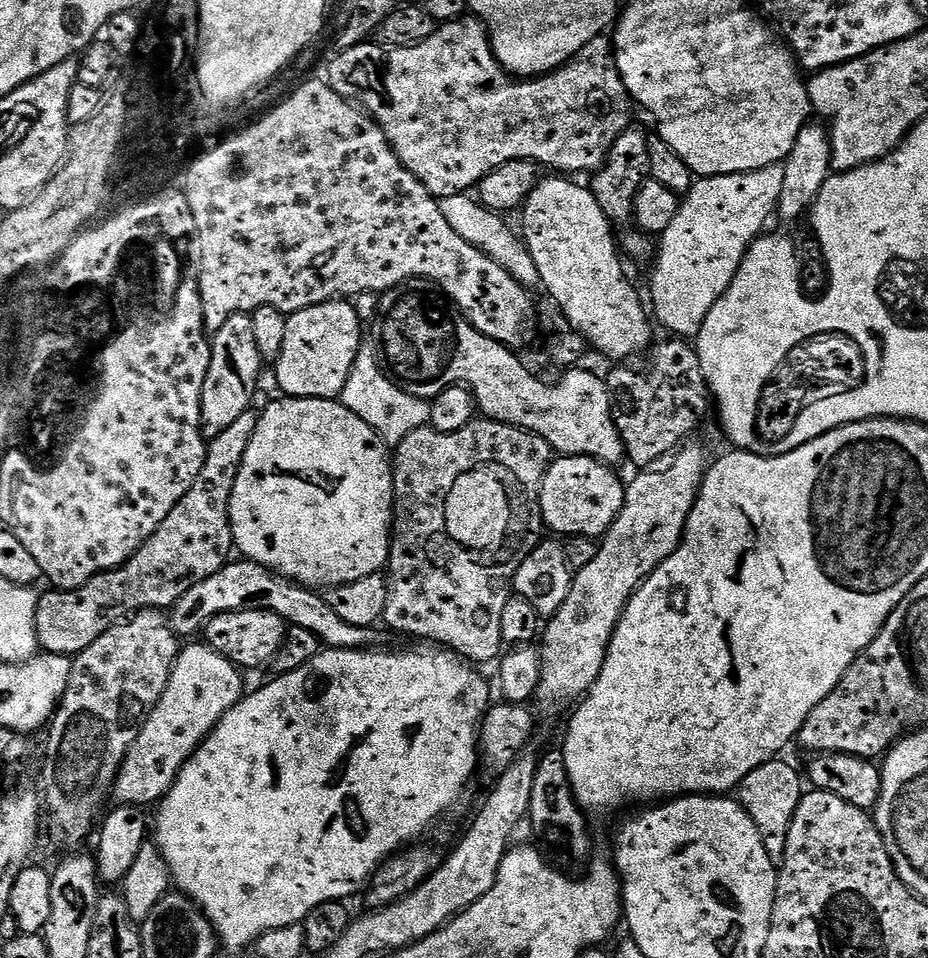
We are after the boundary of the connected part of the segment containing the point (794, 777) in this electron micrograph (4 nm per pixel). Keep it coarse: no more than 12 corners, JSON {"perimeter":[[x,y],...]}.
{"perimeter":[[777,758],[750,770],[741,806],[766,854],[784,861],[790,822],[806,791]]}

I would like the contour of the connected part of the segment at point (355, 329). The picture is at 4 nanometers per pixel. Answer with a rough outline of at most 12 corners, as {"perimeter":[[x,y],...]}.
{"perimeter":[[344,298],[286,319],[276,387],[298,400],[343,393],[360,344]]}

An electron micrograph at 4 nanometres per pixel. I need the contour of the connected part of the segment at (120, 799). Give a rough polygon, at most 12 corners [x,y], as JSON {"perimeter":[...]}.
{"perimeter":[[203,642],[166,690],[112,785],[159,805],[245,695],[241,669]]}

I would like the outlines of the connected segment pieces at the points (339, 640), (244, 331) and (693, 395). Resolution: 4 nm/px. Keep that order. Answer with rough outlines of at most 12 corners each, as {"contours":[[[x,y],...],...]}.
{"contours":[[[247,558],[190,586],[167,613],[177,638],[210,618],[266,610],[324,648],[385,647],[383,627],[350,626],[319,591]],[[249,313],[211,333],[200,431],[218,438],[262,379]],[[653,343],[607,373],[637,469],[689,439],[710,408],[695,347]]]}

